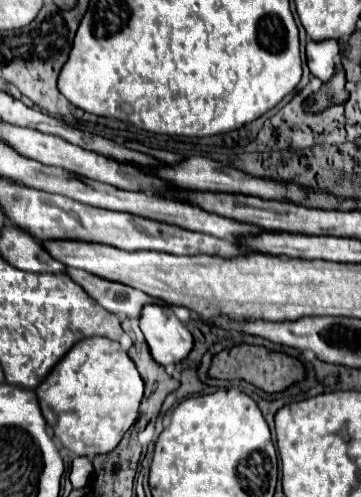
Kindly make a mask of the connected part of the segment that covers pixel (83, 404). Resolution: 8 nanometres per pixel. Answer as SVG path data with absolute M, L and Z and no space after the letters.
M84 338L34 388L42 416L74 456L108 454L138 418L144 382L122 346L108 338Z

